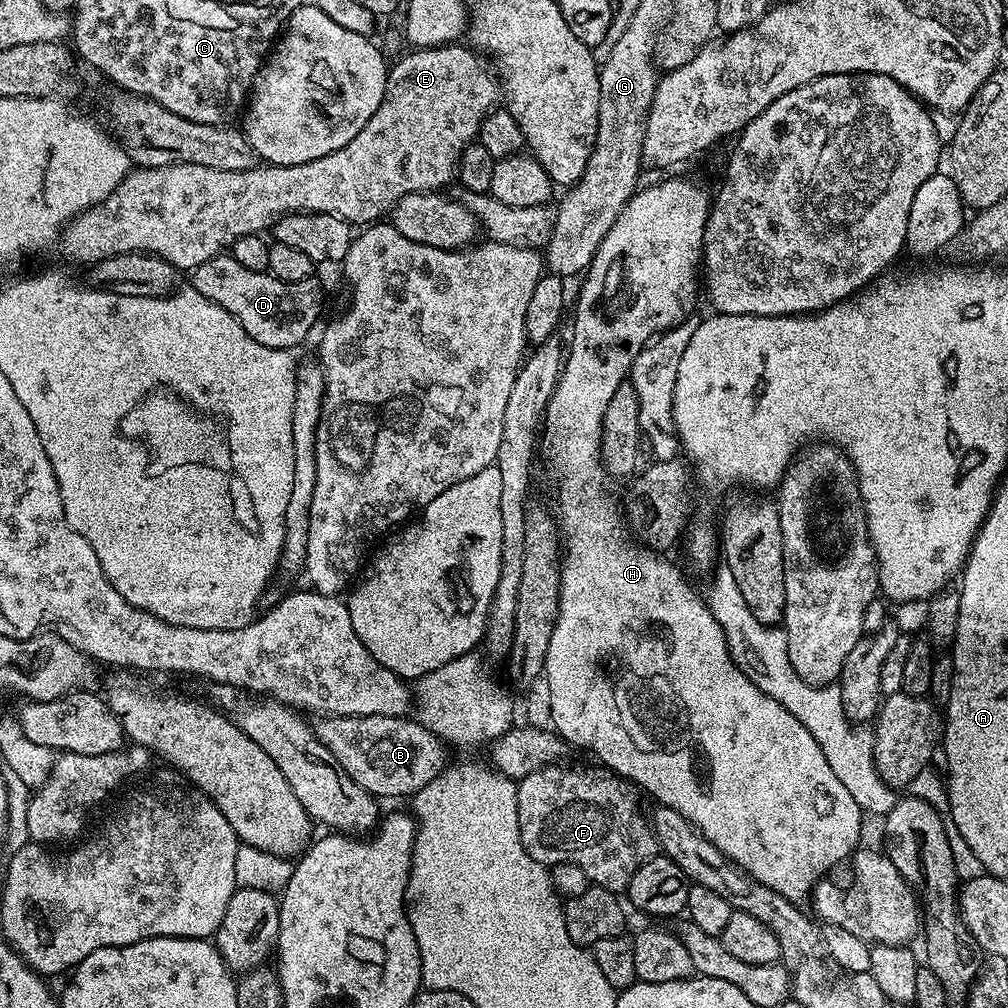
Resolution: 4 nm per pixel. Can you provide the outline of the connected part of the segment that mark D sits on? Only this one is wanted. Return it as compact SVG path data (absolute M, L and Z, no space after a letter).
M221 254L202 262L202 266L191 269L190 286L202 294L202 298L210 298L226 314L230 314L254 338L254 342L262 342L262 346L271 348L295 349L295 344L300 344L308 336L308 331L316 324L320 311L324 308L324 288L316 278L303 280L302 282L282 282L274 278L269 271L259 272L258 270L246 270L246 266L240 265L230 254Z

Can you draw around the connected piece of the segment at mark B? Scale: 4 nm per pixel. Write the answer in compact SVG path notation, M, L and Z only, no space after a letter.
M320 716L315 721L316 738L321 740L347 770L348 776L370 795L405 796L411 798L430 782L439 778L449 763L445 741L434 735L419 719L408 716Z

